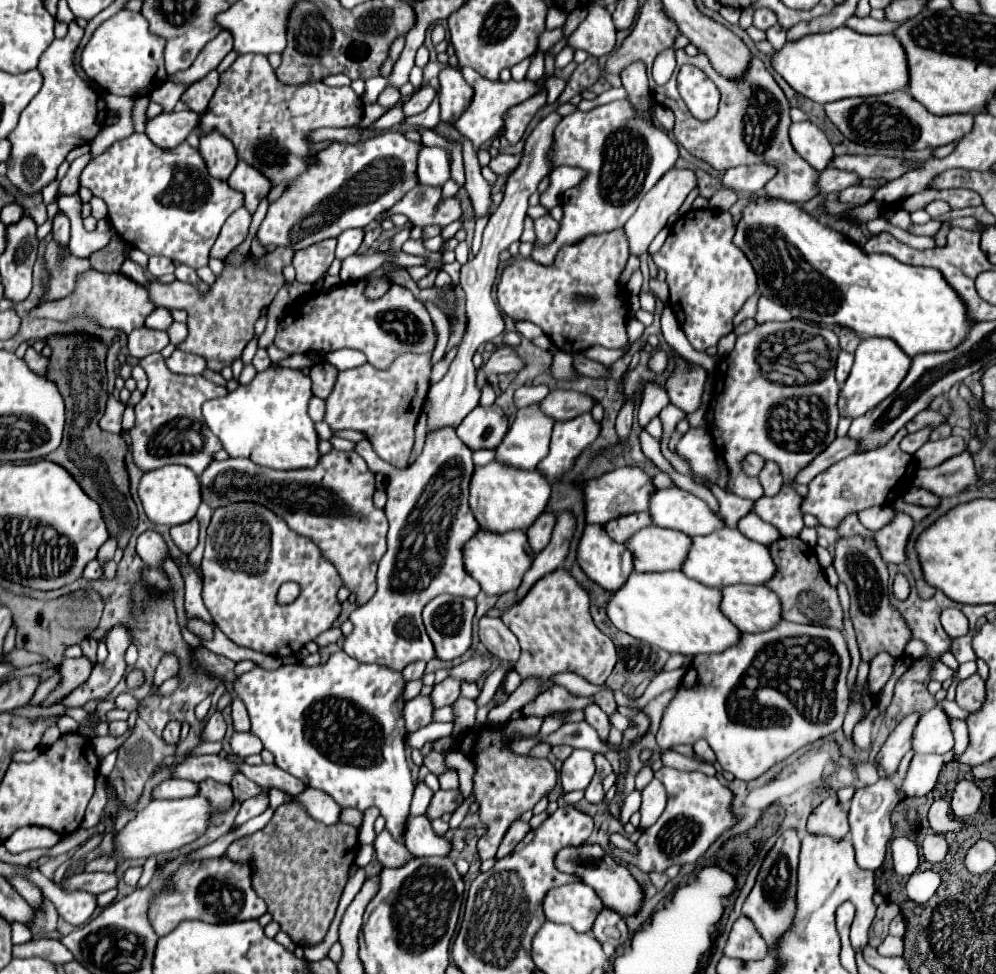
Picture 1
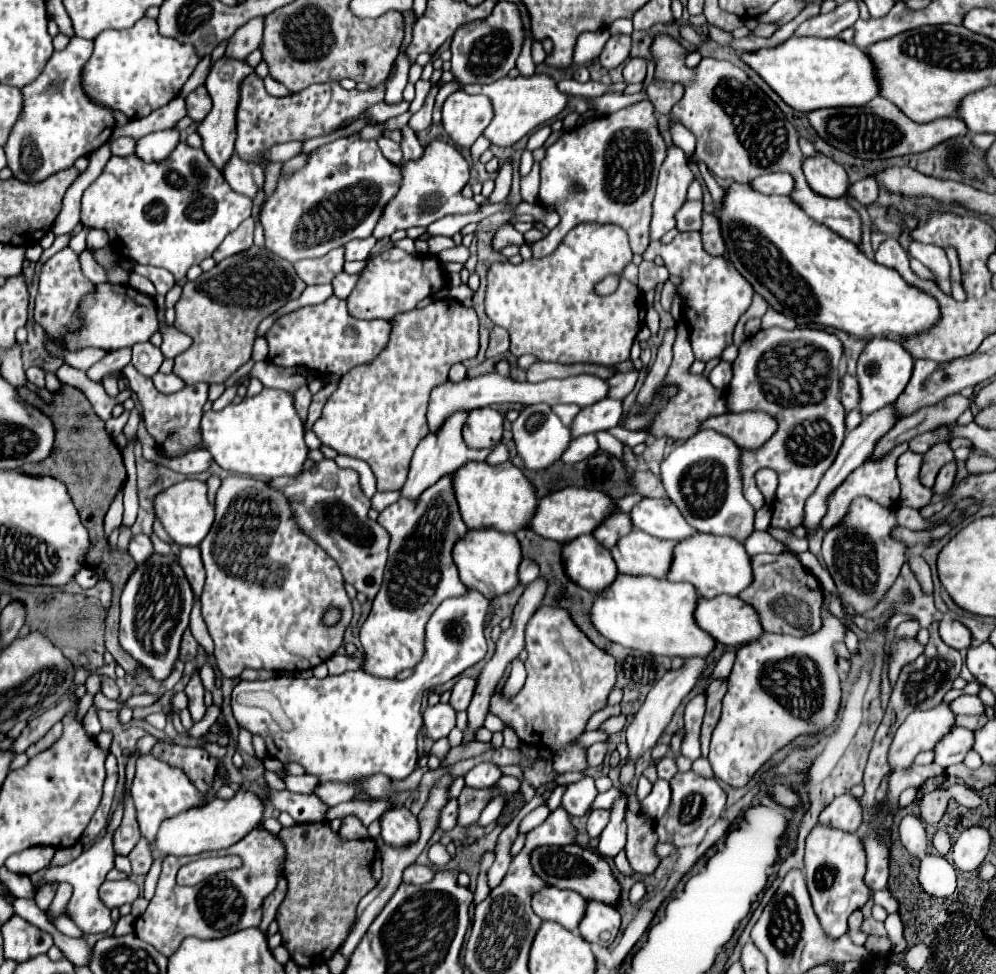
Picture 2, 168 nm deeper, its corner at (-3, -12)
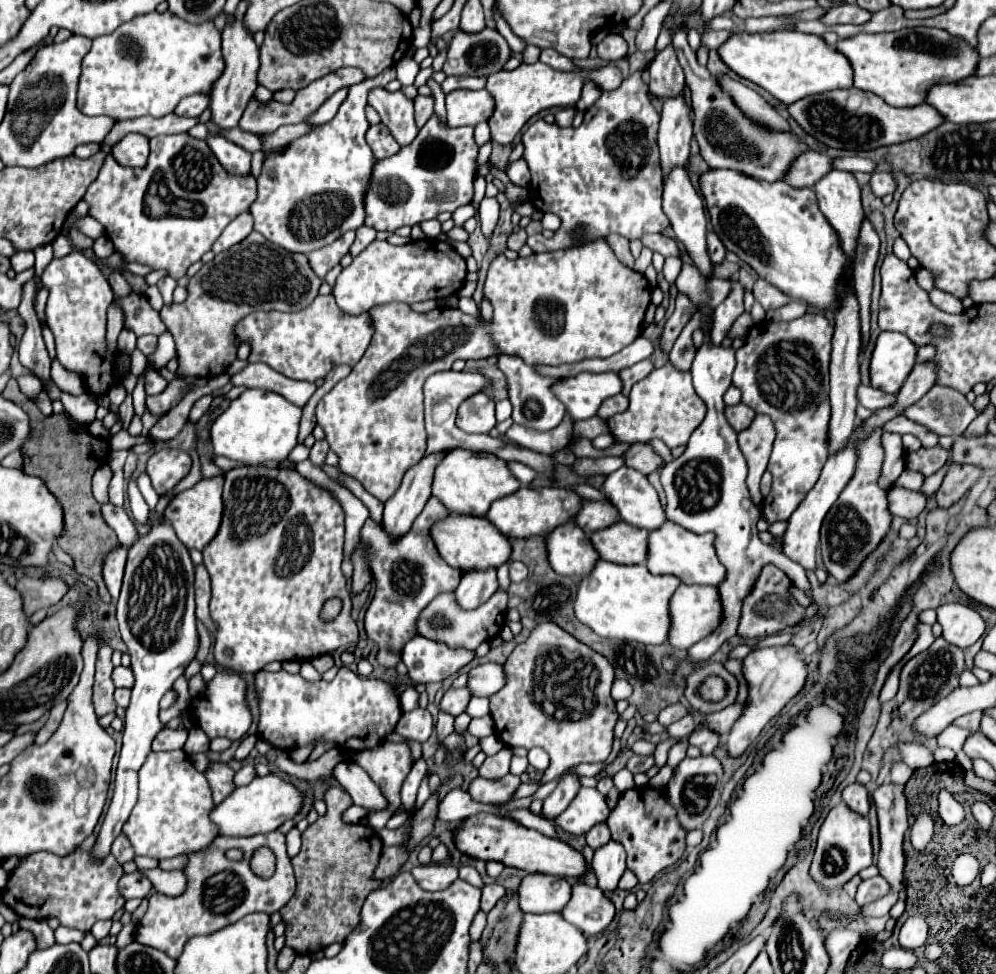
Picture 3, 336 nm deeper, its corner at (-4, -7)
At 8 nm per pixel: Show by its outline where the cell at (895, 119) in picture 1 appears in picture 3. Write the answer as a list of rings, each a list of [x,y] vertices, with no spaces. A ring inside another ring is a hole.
[[[854,87],[848,91],[828,91],[824,95],[808,95],[788,105],[788,113],[808,135],[818,139],[820,143],[852,151],[868,151],[884,145],[910,141],[936,129],[944,121],[944,117],[938,115],[926,103],[922,103],[920,107],[892,107],[884,103],[878,95]]]

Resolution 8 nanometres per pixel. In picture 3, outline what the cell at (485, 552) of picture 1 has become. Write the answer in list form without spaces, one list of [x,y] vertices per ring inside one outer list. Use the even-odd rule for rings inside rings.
[[[450,513],[448,519],[438,519],[432,527],[432,541],[436,543],[440,557],[448,565],[460,569],[462,573],[474,571],[474,569],[500,567],[510,559],[510,553],[512,553],[508,539],[488,519],[476,519],[472,515]]]

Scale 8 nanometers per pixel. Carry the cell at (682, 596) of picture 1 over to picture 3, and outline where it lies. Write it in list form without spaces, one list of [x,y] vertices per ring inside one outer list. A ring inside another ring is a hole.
[[[598,561],[578,583],[574,615],[600,637],[660,645],[668,639],[668,601],[678,585],[680,581],[674,575],[652,575],[646,565]]]

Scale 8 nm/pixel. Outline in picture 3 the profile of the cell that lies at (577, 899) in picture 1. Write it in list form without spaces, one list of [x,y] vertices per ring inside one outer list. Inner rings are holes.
[[[528,873],[518,887],[518,903],[524,913],[560,913],[570,899],[570,883],[544,873]]]

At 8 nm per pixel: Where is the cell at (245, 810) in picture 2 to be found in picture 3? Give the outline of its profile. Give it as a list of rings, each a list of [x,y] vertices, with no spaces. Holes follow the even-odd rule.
[[[278,775],[256,777],[252,783],[238,787],[220,805],[216,805],[214,811],[210,813],[210,819],[220,829],[220,835],[250,837],[258,833],[276,831],[284,821],[294,819],[302,809],[302,799],[304,799],[302,791]]]

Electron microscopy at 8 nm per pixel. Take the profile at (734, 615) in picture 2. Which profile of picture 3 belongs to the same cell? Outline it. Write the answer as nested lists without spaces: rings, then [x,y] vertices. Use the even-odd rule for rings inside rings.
[[[680,585],[670,603],[670,617],[672,617],[672,629],[668,631],[668,643],[676,649],[690,649],[694,643],[704,639],[714,627],[720,623],[720,595],[716,587],[708,585]]]

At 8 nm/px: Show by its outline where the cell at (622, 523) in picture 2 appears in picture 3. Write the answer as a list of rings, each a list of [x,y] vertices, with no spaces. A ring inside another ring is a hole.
[[[584,499],[584,507],[580,509],[580,515],[576,515],[574,523],[578,523],[582,531],[592,533],[592,531],[598,531],[598,529],[604,529],[604,527],[616,523],[618,519],[620,519],[620,515],[616,513],[616,509],[610,503]]]

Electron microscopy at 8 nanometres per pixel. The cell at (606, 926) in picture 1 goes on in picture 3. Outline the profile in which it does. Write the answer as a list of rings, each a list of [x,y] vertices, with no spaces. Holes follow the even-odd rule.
[[[578,881],[572,885],[572,899],[564,905],[564,911],[562,911],[562,917],[576,925],[584,935],[598,935],[602,933],[614,919],[614,905],[608,901],[608,897],[598,889],[598,887],[588,887],[586,883]]]

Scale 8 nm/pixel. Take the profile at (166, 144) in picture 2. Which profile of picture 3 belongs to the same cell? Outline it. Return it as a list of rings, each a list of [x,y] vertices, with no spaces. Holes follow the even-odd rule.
[[[130,133],[126,135],[122,141],[118,141],[110,155],[124,167],[144,167],[146,159],[148,159],[150,147],[148,147],[148,137],[138,135],[138,133]]]

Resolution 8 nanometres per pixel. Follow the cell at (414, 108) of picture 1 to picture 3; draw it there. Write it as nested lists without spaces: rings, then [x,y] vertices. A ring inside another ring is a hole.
[[[416,97],[414,99],[416,105],[416,125],[424,127],[424,123],[430,119],[430,115],[434,113],[434,97]]]

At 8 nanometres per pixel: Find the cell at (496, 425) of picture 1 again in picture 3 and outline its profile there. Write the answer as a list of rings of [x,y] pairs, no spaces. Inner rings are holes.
[[[484,391],[470,395],[458,407],[456,425],[466,433],[488,433],[496,425],[494,401]]]

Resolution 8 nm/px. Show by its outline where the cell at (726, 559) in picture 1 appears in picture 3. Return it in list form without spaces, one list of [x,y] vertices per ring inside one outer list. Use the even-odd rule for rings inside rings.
[[[666,521],[662,527],[658,527],[656,531],[650,531],[648,535],[648,559],[646,559],[646,567],[648,571],[652,571],[652,575],[676,575],[682,583],[686,585],[718,585],[724,575],[726,569],[724,565],[718,561],[716,549],[714,549],[714,535],[706,533],[706,535],[696,535],[672,521]]]

